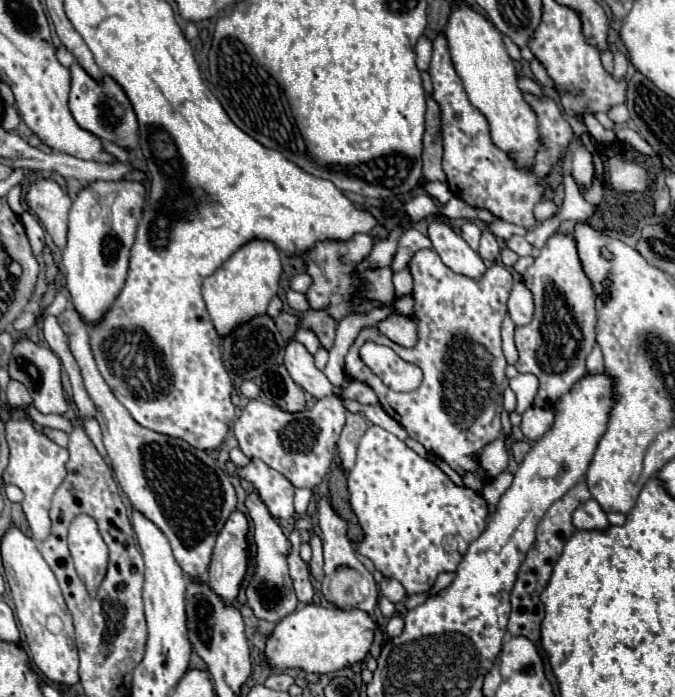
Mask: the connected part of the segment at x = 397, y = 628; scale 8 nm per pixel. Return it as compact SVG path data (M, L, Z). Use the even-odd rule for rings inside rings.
M394 615L389 619L386 632L390 638L396 638L398 634L402 634L402 630L404 630L404 620L399 615Z

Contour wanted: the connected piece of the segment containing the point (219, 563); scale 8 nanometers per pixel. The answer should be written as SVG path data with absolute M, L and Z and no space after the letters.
M234 510L230 514L230 518L226 520L224 528L218 534L216 546L214 546L214 554L212 554L212 562L208 568L208 586L222 598L222 602L226 602L226 606L236 604L238 592L240 592L240 584L246 576L246 568L248 568L248 518L244 512Z

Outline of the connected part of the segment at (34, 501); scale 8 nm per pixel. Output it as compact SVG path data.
M28 416L6 422L6 440L10 446L10 464L4 470L4 484L14 484L24 492L24 500L22 500L24 516L30 524L32 538L36 542L42 542L50 534L48 510L50 510L52 494L62 484L62 478L66 478L68 450L52 442L44 432L40 432Z

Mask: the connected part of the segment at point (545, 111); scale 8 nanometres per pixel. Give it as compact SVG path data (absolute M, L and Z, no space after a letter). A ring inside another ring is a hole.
M438 36L434 42L432 62L430 62L430 76L434 84L434 100L438 106L442 106L442 140L444 140L444 158L442 168L446 172L448 186L456 198L462 198L474 208L486 208L494 216L498 216L504 222L512 222L516 226L522 226L530 230L536 226L532 208L540 202L542 186L540 182L550 172L552 164L560 160L572 140L572 128L562 118L562 112L558 104L550 98L534 98L530 94L524 94L526 102L534 108L538 122L540 122L540 136L544 140L544 150L536 154L536 164L532 172L522 172L514 168L512 160L498 150L490 140L490 130L484 114L480 114L466 98L464 86L450 62L448 44L444 36Z

